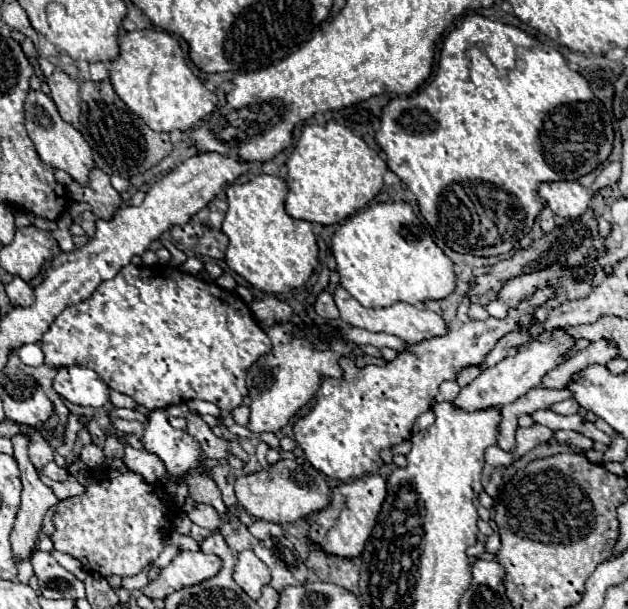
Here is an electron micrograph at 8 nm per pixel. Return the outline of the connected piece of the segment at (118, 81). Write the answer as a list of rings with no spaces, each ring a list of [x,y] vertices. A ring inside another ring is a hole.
[[[123,31],[119,35],[119,57],[111,63],[111,85],[123,103],[139,115],[153,131],[187,131],[213,113],[217,95],[189,69],[179,41],[165,31]]]

